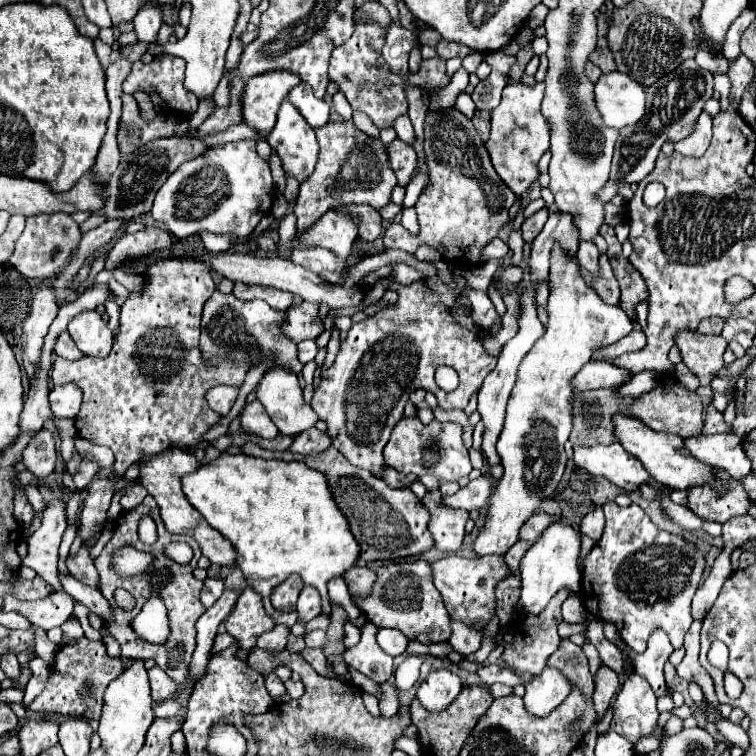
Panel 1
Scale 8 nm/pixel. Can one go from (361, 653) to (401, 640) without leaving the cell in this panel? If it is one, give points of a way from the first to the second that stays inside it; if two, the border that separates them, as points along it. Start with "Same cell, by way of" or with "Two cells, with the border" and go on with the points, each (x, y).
Two cells, with the border (378, 628), (378, 633), (376, 634), (377, 645), (387, 655), (394, 657), (396, 660)

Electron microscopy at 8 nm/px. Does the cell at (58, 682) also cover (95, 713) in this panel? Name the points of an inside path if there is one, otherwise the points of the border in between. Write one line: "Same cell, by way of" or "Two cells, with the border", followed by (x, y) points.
Same cell, by way of (85, 693)

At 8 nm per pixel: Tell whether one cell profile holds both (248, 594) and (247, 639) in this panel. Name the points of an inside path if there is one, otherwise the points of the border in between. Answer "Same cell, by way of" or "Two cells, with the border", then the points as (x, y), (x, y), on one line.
Same cell, by way of (250, 622)

